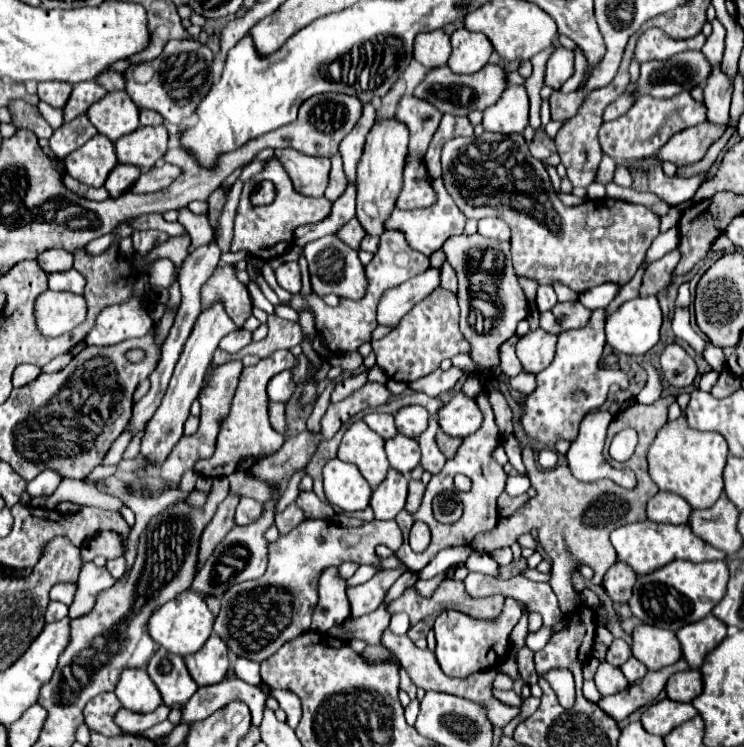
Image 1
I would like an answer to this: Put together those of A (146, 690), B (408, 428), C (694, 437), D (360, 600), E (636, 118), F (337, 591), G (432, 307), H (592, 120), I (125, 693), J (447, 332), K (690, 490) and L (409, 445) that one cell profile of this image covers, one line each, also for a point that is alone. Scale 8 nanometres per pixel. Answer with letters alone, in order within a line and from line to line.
A I
B
C K
D
E
F
G J
H
L

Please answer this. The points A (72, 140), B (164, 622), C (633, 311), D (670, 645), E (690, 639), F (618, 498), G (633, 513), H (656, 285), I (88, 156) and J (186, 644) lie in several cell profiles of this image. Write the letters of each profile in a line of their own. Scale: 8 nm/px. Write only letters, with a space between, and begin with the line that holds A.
A
B J
C
D
E
F G
H
I

